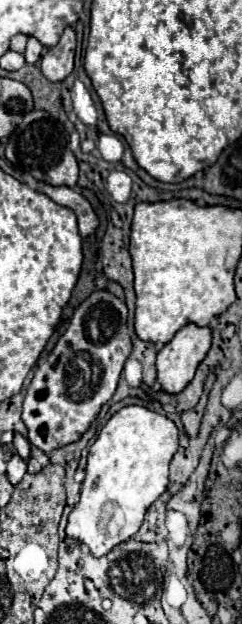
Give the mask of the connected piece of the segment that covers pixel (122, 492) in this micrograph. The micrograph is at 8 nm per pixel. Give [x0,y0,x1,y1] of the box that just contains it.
[66,405,178,557]

